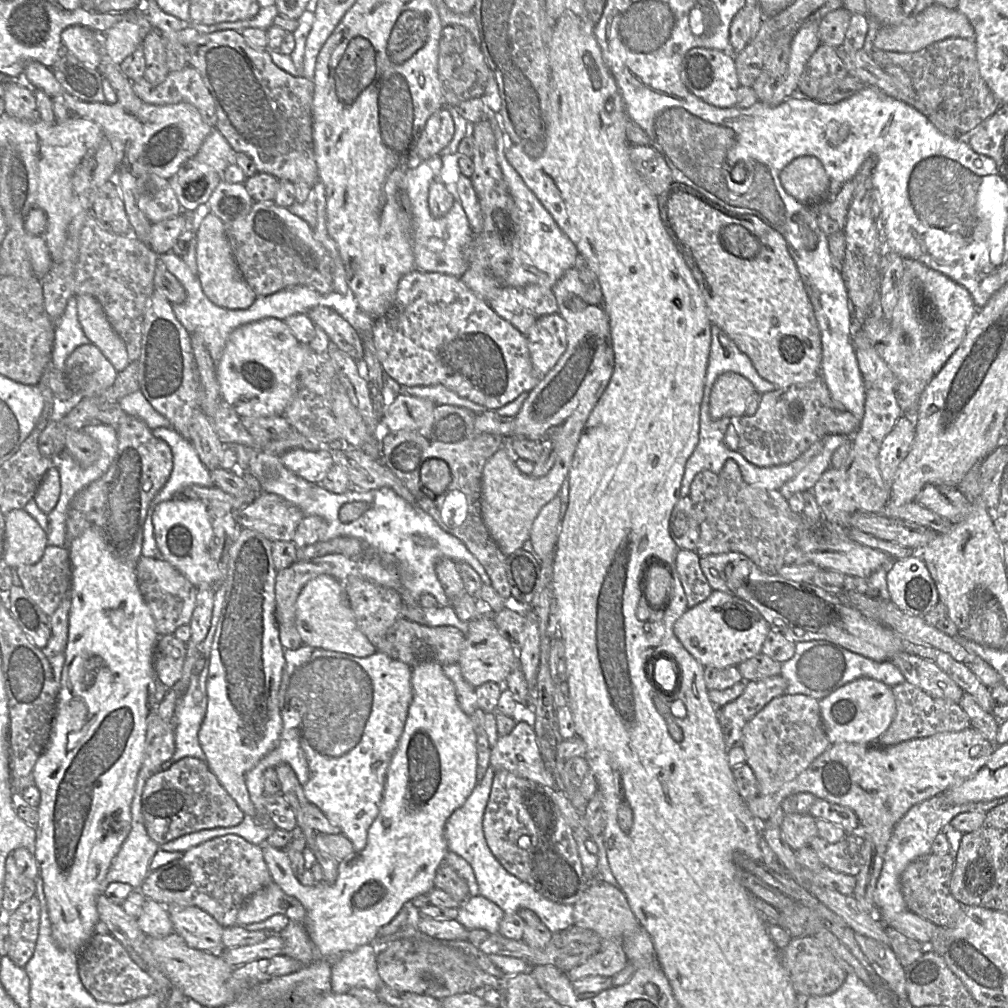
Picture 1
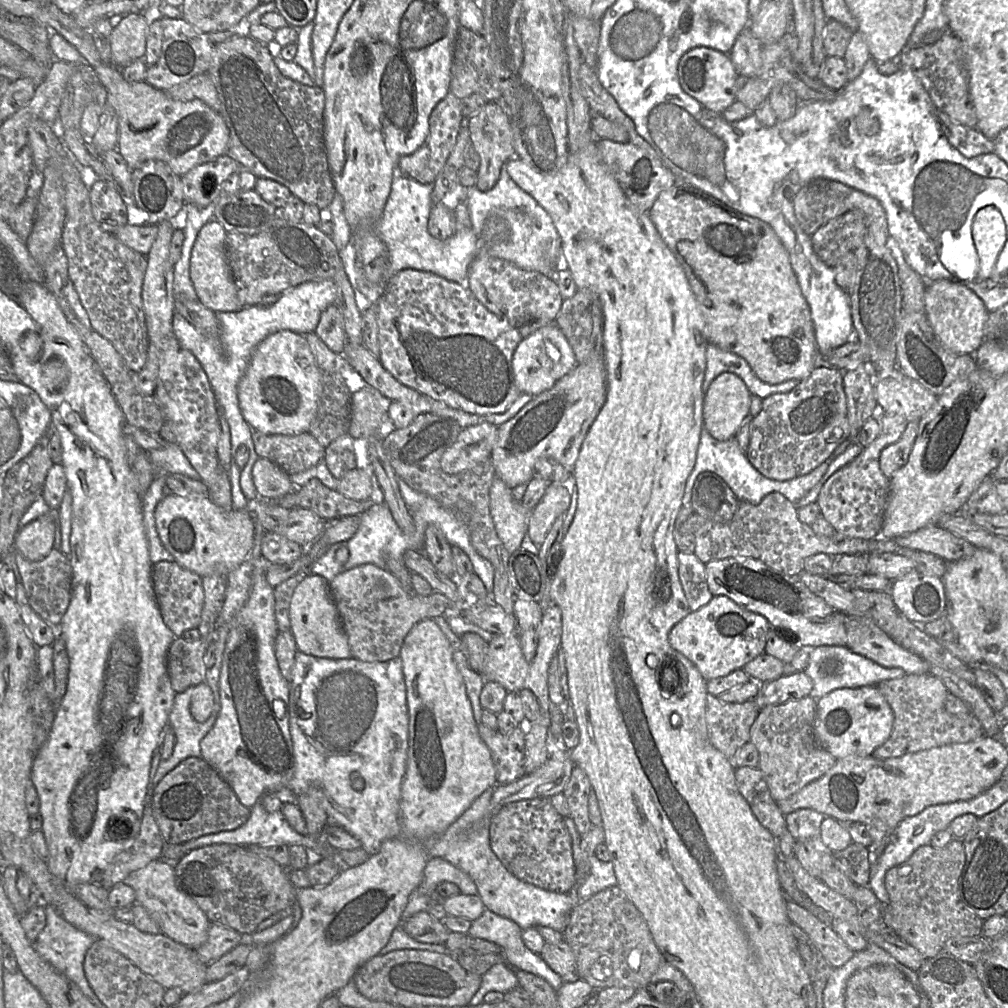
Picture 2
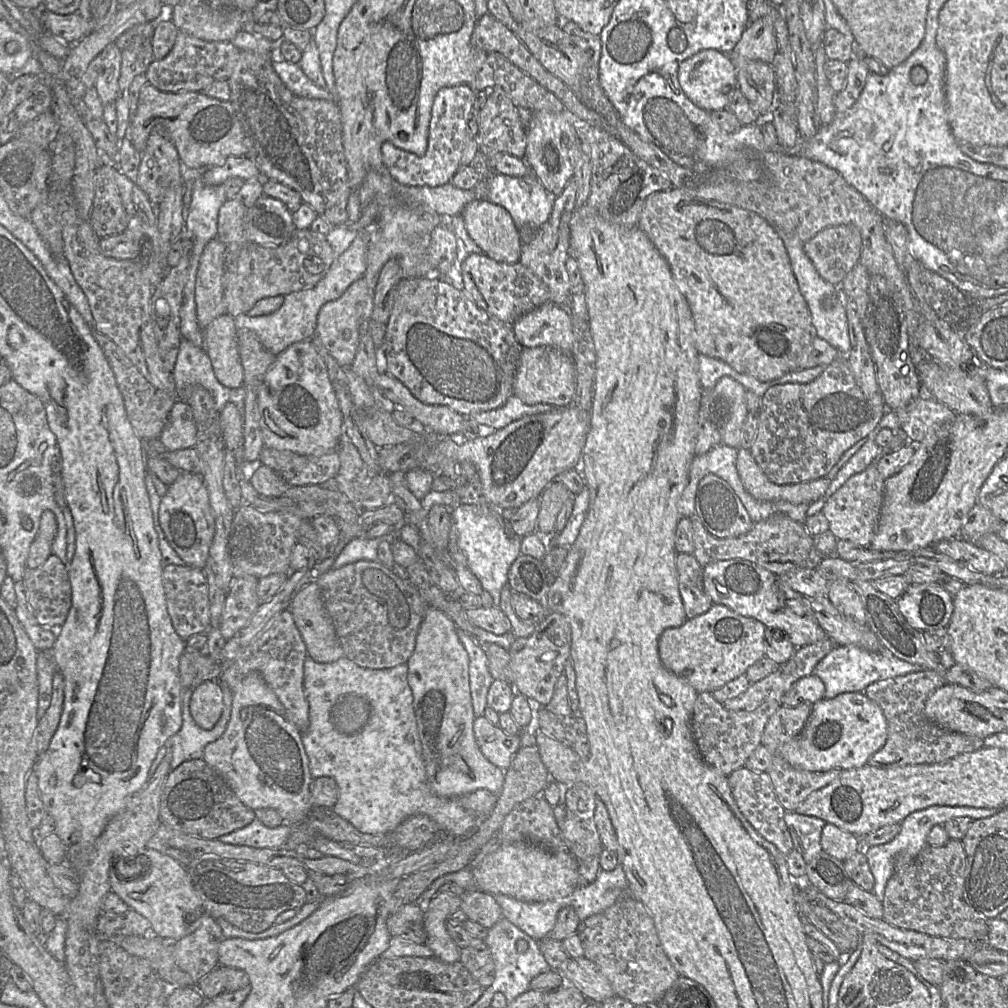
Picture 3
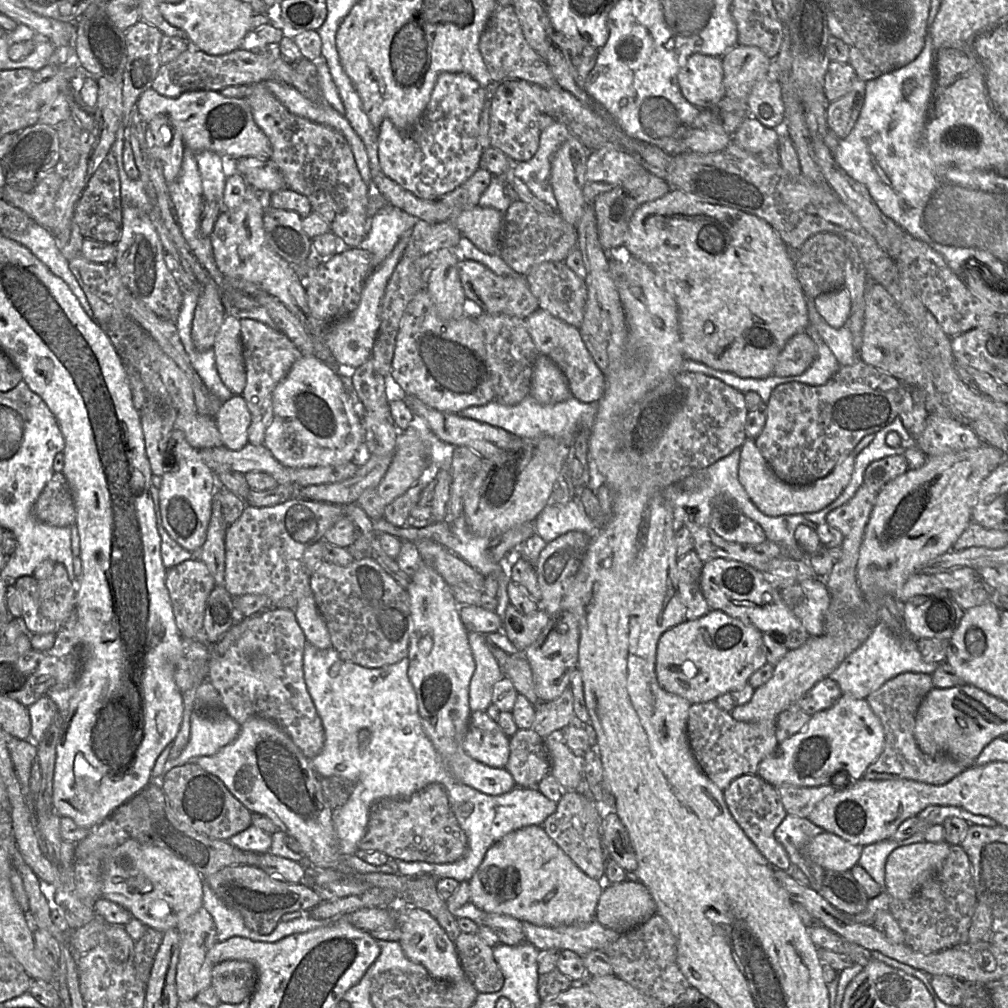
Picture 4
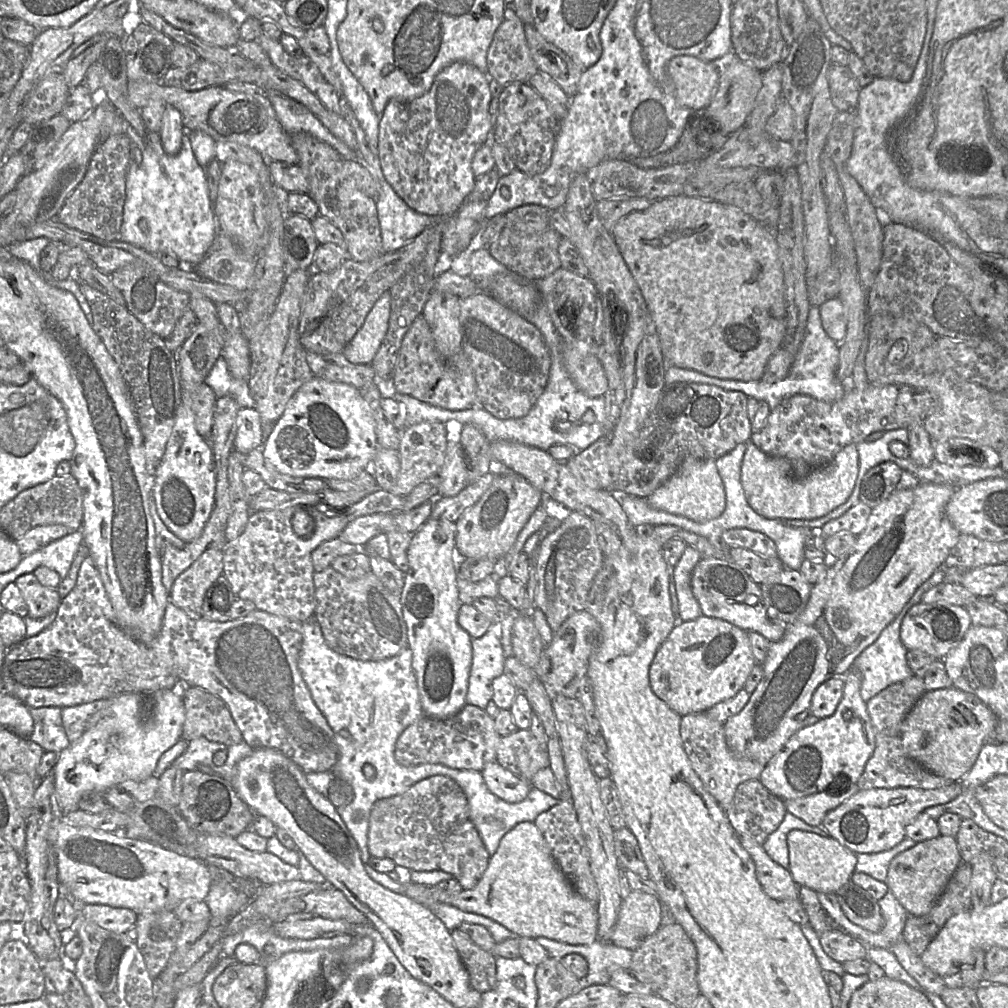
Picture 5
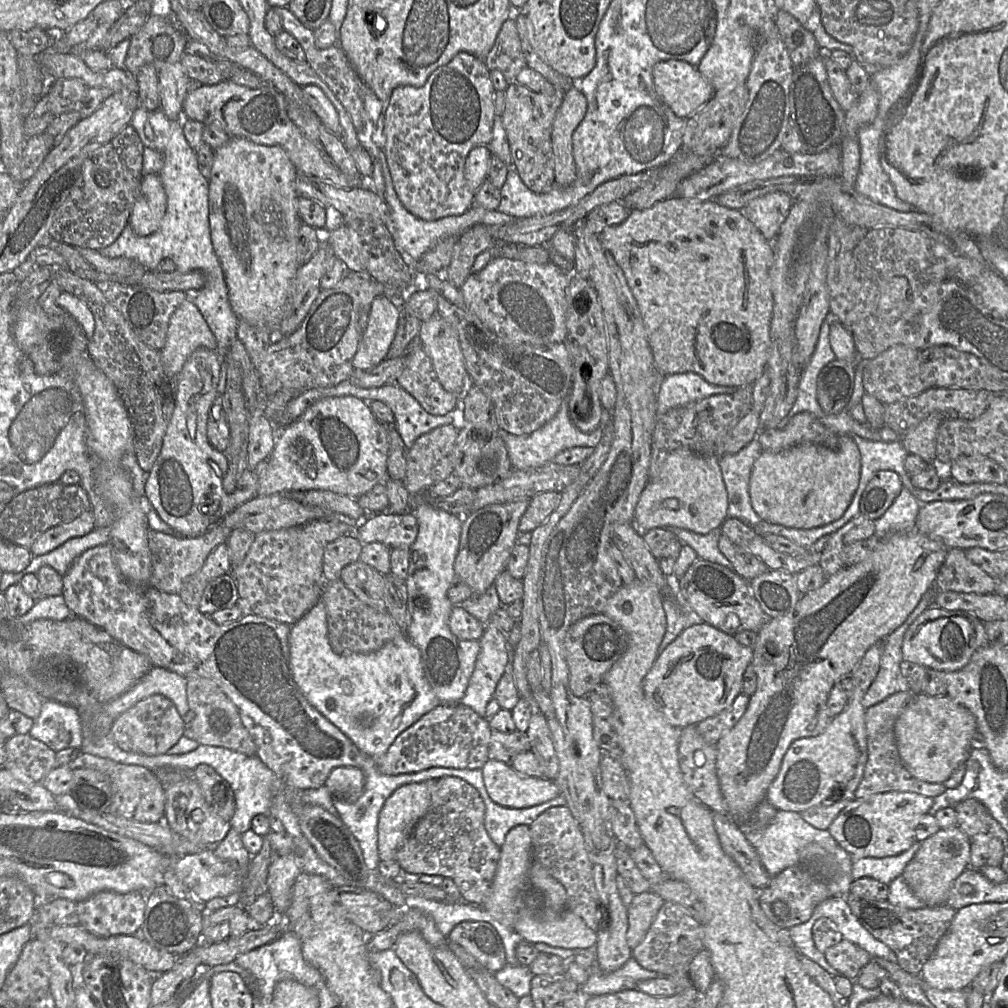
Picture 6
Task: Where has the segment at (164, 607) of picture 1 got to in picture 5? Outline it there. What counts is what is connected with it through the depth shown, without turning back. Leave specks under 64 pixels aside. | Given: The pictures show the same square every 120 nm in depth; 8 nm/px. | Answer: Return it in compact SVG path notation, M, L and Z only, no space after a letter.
M209 548L175 579L169 592L169 601L191 619L200 619L205 593L221 575L223 550Z

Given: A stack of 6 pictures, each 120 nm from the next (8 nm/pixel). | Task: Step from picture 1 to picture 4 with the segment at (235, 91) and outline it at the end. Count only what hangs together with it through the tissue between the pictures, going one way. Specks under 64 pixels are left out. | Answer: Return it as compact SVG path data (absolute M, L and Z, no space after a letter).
M262 82L250 85L246 99L256 125L270 141L272 147L270 159L282 173L286 188L306 196L311 204L312 211L326 220L335 236L340 237L349 248L359 248L371 229L369 219L372 218L368 215L370 188L359 174L354 156L345 137L332 127L292 114Z

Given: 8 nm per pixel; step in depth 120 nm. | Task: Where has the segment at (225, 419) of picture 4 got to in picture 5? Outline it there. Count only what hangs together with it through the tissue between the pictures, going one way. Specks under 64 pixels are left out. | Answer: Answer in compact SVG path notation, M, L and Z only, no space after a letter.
M240 407L236 424L234 448L238 452L245 455L263 446L263 423L260 414L254 408Z

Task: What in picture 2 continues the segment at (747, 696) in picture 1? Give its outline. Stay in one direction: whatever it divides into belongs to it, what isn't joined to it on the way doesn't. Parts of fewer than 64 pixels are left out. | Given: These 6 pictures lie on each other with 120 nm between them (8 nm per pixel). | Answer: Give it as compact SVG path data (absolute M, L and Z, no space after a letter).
M804 671L783 674L774 680L760 683L754 700L763 709L809 696L812 689L813 681Z

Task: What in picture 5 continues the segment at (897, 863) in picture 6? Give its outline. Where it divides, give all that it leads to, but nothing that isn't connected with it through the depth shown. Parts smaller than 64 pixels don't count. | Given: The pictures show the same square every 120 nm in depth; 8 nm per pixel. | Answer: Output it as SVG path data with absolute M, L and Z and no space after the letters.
M905 838L893 848L877 853L857 853L855 871L866 873L873 878L886 882L891 860L899 853L914 847L918 842Z

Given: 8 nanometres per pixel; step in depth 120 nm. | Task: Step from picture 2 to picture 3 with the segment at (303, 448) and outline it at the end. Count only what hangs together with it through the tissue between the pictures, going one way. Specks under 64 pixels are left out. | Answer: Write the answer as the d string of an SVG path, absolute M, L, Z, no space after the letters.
M265 446L258 459L273 469L290 486L323 484L334 479L340 469L337 452L317 456L301 455Z

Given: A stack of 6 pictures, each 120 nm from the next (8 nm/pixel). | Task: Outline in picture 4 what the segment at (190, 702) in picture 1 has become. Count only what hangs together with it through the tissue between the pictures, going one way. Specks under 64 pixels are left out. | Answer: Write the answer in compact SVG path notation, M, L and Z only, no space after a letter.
M193 710L190 719L190 738L180 756L173 762L166 762L166 771L195 761L202 756L212 756L221 748L233 742L240 732L240 725L227 716L221 721L213 721Z

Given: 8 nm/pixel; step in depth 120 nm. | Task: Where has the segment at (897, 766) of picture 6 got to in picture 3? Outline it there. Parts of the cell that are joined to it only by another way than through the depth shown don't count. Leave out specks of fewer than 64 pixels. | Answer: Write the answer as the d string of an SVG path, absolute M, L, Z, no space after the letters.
M921 670L874 682L865 689L866 696L883 710L888 724L886 743L872 755L868 761L869 765L891 768L902 765L942 763L984 746L984 739L943 728L931 722L925 715L927 699L945 684L946 681L940 672Z

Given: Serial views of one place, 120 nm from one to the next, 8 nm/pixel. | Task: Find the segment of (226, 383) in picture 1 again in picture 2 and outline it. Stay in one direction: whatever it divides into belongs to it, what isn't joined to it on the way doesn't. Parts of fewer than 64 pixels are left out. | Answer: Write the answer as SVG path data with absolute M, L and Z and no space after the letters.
M281 330L260 342L237 393L242 415L253 430L283 435L308 432L322 393L322 372L305 336Z

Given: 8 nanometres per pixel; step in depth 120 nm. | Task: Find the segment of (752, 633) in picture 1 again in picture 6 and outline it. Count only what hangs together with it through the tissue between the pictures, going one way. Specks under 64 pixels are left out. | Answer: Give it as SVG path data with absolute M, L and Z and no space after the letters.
M697 622L685 630L658 655L643 680L648 702L674 727L697 725L728 709L742 693L743 675L751 664L753 648L739 644L734 636L710 624Z

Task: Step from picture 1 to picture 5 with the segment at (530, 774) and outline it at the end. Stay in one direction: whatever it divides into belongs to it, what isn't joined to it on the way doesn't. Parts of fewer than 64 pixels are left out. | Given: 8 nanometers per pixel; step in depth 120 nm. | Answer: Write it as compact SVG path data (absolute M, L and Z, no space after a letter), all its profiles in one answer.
M465 704L459 712L445 719L422 715L399 736L394 755L403 766L434 763L453 769L481 772L486 763L496 761L499 739L493 718L485 710Z

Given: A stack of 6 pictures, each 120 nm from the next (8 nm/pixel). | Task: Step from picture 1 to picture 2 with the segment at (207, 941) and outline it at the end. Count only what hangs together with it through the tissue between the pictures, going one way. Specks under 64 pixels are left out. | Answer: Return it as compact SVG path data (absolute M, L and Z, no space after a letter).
M161 858L155 859L142 869L131 872L124 883L134 889L136 902L156 920L161 933L193 949L198 948L207 940L211 921L198 904L177 887L174 865Z

